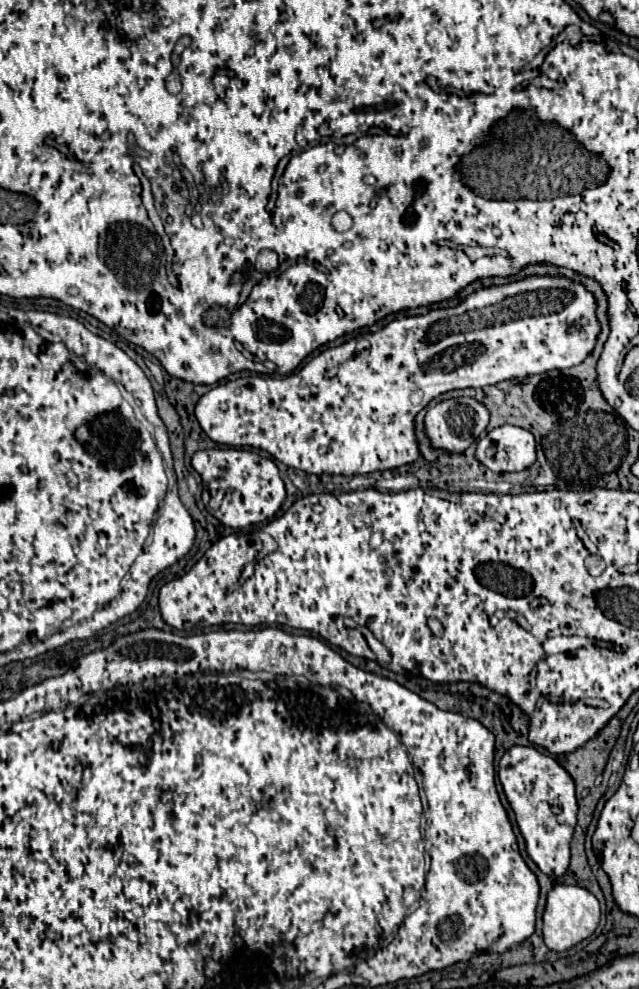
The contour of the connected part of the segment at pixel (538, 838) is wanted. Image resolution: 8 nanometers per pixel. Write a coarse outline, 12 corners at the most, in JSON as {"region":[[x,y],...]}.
{"region":[[532,746],[498,776],[530,858],[562,876],[578,805],[572,776]]}

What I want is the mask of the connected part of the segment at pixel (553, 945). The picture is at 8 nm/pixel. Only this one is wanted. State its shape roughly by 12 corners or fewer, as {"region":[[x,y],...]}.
{"region":[[586,888],[548,892],[542,934],[550,950],[576,946],[598,928]]}

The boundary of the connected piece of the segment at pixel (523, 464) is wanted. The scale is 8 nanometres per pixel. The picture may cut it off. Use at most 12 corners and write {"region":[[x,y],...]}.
{"region":[[504,424],[478,442],[476,458],[492,472],[536,462],[528,430]]}

